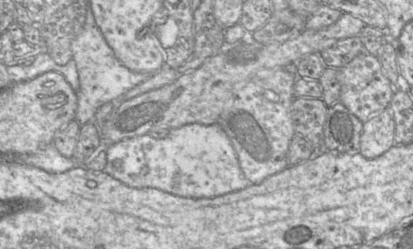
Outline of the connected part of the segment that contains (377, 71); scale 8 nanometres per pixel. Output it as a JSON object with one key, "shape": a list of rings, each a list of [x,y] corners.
{"shape":[[[367,52],[359,54],[339,69],[338,80],[341,85],[340,102],[362,123],[387,109],[394,95],[394,88],[386,77],[380,61],[376,56]]]}

